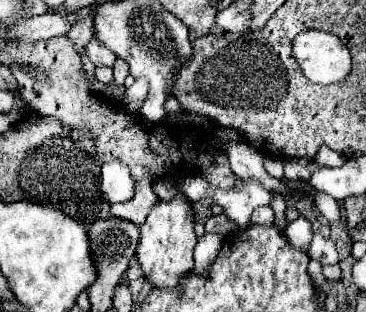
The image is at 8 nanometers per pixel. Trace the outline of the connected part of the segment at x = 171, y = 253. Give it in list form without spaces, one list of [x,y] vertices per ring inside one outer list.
[[[177,193],[171,201],[157,201],[141,225],[141,239],[137,245],[137,259],[145,277],[155,287],[179,287],[179,279],[193,269],[193,247],[197,235],[193,231],[193,205],[183,193]]]

